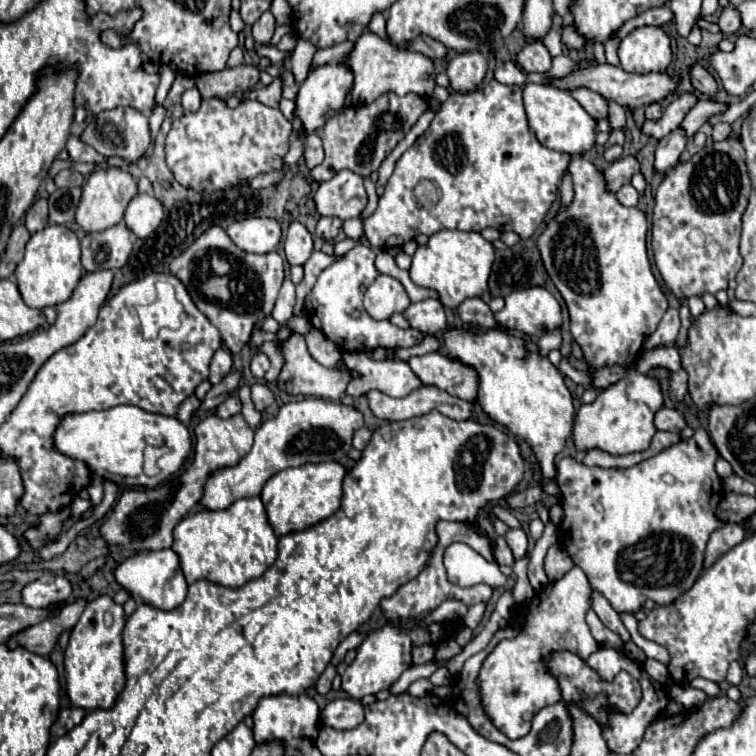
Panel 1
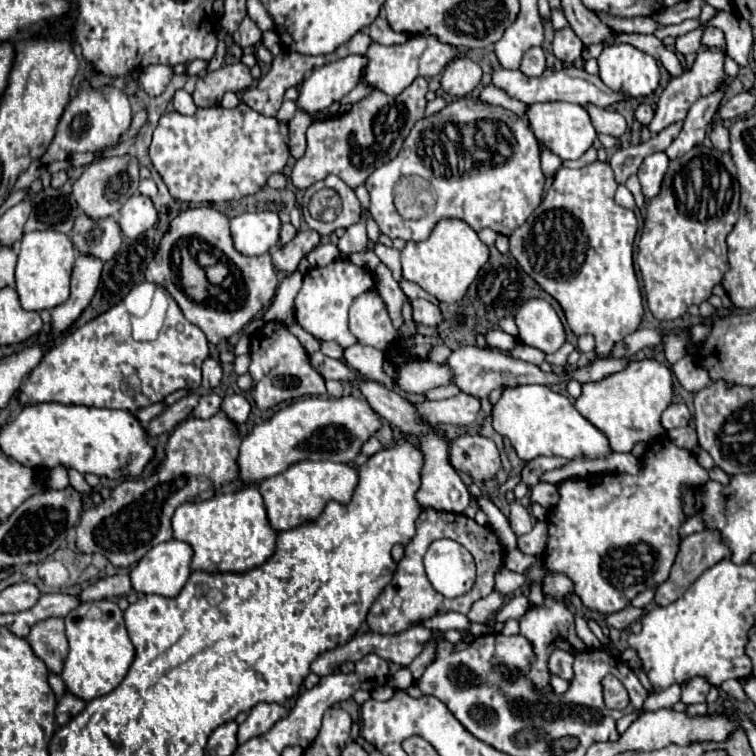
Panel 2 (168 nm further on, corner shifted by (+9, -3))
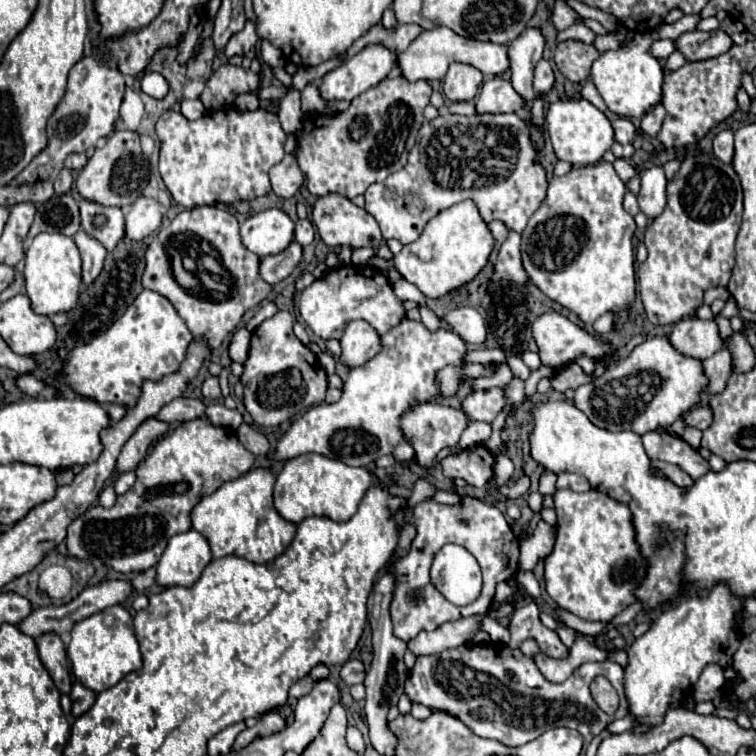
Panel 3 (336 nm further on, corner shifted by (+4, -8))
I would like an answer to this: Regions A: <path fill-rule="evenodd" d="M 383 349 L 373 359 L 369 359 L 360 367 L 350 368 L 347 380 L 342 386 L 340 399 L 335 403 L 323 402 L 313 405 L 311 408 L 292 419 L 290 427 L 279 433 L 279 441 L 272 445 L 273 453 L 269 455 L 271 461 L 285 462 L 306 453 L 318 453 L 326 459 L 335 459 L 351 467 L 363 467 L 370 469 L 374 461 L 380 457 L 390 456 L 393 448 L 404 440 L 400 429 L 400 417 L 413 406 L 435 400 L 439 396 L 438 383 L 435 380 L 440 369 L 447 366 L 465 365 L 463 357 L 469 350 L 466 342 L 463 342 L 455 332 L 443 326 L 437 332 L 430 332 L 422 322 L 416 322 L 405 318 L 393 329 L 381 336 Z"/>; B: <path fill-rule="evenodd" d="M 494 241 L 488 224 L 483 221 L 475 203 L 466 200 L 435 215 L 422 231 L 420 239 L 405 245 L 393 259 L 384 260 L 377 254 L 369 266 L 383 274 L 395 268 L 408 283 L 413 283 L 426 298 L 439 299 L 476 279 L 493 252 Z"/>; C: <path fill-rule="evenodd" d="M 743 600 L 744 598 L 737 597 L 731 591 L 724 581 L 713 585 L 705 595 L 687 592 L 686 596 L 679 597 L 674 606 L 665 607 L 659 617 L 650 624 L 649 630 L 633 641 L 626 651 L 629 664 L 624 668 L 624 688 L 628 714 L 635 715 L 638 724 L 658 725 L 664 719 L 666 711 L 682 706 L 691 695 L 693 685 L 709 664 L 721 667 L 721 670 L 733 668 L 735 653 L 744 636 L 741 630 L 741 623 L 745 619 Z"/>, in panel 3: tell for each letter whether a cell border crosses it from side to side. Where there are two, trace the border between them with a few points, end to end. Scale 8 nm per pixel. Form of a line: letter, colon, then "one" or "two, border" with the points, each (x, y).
A: one
B: one
C: one

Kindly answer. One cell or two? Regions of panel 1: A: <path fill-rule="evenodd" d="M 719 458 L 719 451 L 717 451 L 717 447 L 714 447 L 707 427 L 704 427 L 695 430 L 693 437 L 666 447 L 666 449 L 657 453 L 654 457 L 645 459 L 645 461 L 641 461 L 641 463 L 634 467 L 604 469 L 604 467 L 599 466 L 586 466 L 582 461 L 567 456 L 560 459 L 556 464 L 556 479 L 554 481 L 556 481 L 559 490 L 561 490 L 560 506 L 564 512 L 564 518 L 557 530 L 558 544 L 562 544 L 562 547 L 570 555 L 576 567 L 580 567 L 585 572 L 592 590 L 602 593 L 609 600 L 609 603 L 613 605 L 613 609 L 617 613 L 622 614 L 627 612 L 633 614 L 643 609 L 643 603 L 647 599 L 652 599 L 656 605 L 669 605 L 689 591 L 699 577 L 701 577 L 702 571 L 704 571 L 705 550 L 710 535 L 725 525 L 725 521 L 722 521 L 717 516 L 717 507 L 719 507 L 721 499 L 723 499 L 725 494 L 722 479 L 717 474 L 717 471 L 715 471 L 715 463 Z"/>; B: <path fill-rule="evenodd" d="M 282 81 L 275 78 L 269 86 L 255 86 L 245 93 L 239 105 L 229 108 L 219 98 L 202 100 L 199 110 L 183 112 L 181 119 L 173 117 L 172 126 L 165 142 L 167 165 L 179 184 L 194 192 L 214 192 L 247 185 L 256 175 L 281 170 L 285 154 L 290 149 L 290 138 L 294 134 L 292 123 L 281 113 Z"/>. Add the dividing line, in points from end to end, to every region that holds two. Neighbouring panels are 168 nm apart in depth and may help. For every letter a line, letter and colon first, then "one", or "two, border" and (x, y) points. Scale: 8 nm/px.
A: one
B: two, border (243, 98), (256, 100), (277, 108)

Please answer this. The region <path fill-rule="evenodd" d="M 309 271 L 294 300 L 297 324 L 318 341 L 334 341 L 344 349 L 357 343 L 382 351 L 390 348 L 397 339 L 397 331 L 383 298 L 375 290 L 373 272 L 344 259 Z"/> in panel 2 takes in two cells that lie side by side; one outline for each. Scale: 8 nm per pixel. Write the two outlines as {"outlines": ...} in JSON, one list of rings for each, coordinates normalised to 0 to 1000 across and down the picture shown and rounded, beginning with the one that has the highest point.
{"outlines":[[[[447,343],[433,352],[411,354],[409,358],[401,365],[399,378],[389,397],[393,429],[421,451],[442,451],[455,462],[472,455],[472,447],[460,435],[462,407],[474,390],[496,384],[493,360],[455,343]]],[[[499,384],[474,390],[462,407],[460,435],[472,454],[512,464],[525,448],[516,417]]]]}

